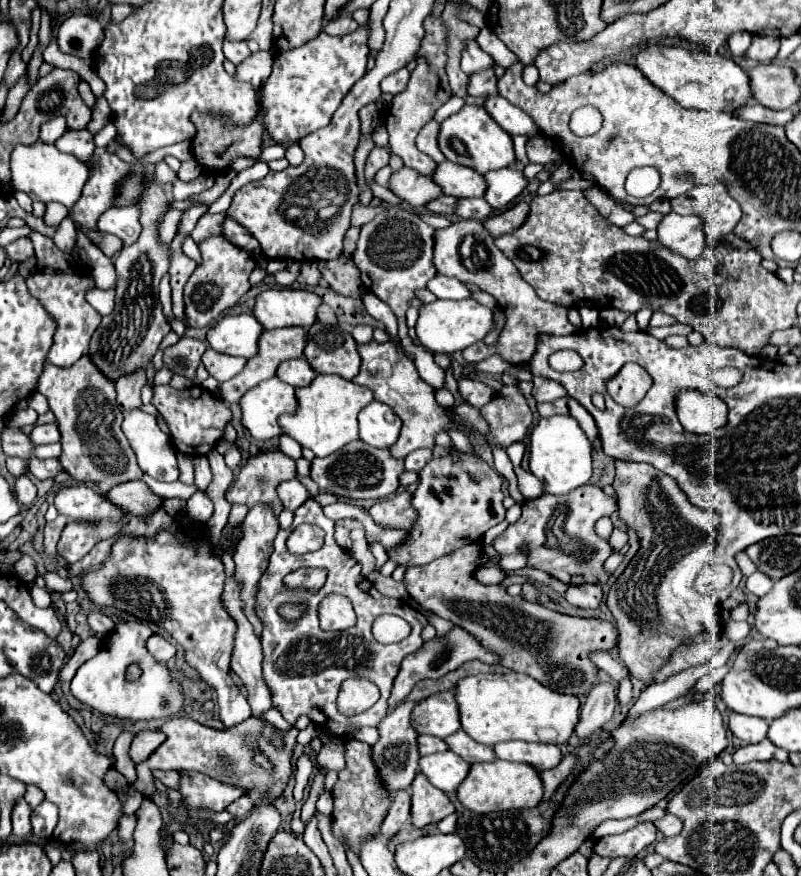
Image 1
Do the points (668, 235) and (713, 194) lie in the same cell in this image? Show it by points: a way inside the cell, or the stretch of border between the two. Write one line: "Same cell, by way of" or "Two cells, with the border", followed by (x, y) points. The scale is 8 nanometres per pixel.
Two cells, with the border (672, 212), (678, 213), (679, 215), (696, 215), (696, 218), (700, 218), (703, 226), (704, 238), (707, 240), (708, 246)

